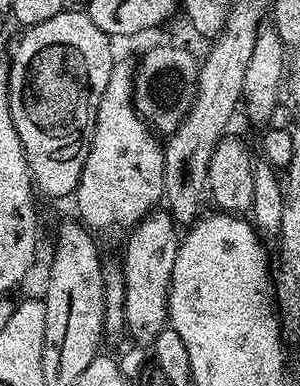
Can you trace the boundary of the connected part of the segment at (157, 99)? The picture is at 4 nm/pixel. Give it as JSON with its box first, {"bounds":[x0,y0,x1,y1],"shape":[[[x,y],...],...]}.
{"bounds":[134,44,199,134],"shape":[[[158,44],[155,48],[148,49],[143,54],[142,61],[136,64],[134,109],[155,133],[169,134],[182,125],[187,112],[194,105],[199,67],[199,57],[194,57],[188,49],[177,48],[174,44]]]}

